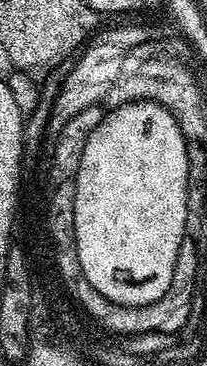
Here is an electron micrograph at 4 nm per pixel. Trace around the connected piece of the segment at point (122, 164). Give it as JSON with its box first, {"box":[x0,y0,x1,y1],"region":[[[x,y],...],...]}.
{"box":[74,101,191,306],"region":[[[138,101],[125,103],[122,106],[114,105],[104,115],[102,122],[91,132],[86,146],[83,148],[82,162],[79,164],[75,177],[77,187],[75,188],[74,208],[74,240],[76,242],[77,260],[80,266],[79,274],[107,300],[111,300],[120,306],[149,306],[167,292],[171,285],[172,272],[175,270],[175,260],[179,253],[179,246],[186,238],[184,220],[187,219],[187,200],[191,197],[188,188],[188,145],[183,131],[180,130],[175,116],[167,107],[157,102]]]}

